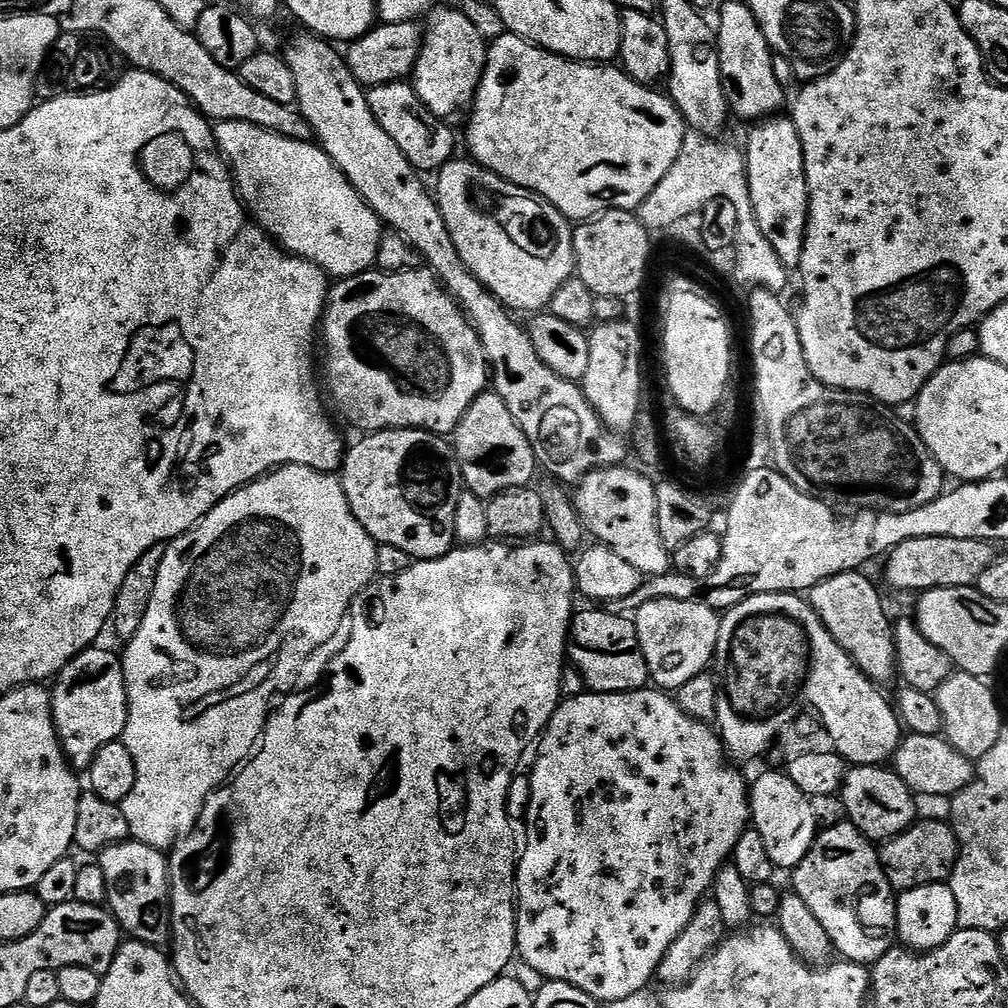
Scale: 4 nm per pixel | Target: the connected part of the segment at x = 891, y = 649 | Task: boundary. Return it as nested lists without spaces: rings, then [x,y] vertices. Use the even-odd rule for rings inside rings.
[[[863,571],[843,572],[834,578],[815,584],[806,599],[818,614],[818,618],[830,630],[834,642],[846,650],[846,654],[877,685],[884,683],[898,672],[896,662],[896,638],[893,623],[884,609],[884,600]]]

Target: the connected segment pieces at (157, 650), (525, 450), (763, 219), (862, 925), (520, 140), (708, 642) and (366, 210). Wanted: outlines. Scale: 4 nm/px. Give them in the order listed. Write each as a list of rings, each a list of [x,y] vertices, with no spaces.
[[[286,464],[254,483],[231,492],[225,500],[218,502],[218,506],[211,508],[189,532],[184,532],[164,548],[158,582],[150,598],[146,618],[142,618],[138,634],[134,634],[134,638],[127,641],[125,648],[128,649],[122,652],[128,691],[128,721],[122,742],[126,750],[130,750],[130,758],[134,758],[136,771],[134,790],[130,790],[122,805],[131,839],[146,846],[168,850],[180,837],[187,836],[196,827],[202,802],[207,800],[210,792],[215,792],[218,786],[223,785],[226,778],[231,777],[234,770],[241,767],[242,762],[249,759],[258,738],[263,737],[266,713],[273,707],[272,695],[280,691],[283,693],[283,688],[295,678],[296,668],[303,666],[304,659],[315,648],[320,648],[327,640],[334,639],[340,627],[345,627],[352,601],[362,589],[377,579],[376,545],[362,522],[354,518],[344,487],[340,485],[339,475],[319,472],[301,464]]]
[[[486,390],[470,402],[454,433],[454,451],[464,488],[486,502],[515,488],[527,488],[537,479],[534,450],[526,434],[522,434],[522,426],[514,422],[514,414],[510,414],[506,402],[495,390]]]
[[[787,115],[769,116],[751,125],[746,147],[746,167],[750,202],[754,202],[754,218],[766,234],[766,242],[774,246],[774,254],[782,258],[789,270],[799,269],[804,249],[804,232],[808,228],[808,183],[802,154],[802,138]]]
[[[853,824],[823,829],[791,876],[791,887],[822,922],[833,949],[843,959],[871,966],[894,947],[896,896],[880,865],[877,845]]]
[[[503,35],[489,43],[486,66],[476,91],[476,100],[467,117],[467,120],[469,119],[468,148],[472,151],[469,152],[471,159],[475,160],[481,168],[488,168],[494,174],[501,176],[503,180],[510,181],[516,189],[528,194],[535,194],[548,204],[553,204],[570,222],[587,222],[600,216],[603,212],[613,210],[639,209],[641,202],[654,190],[654,186],[658,186],[658,182],[662,182],[662,178],[666,178],[666,170],[670,170],[670,166],[674,166],[674,162],[682,150],[686,125],[678,106],[672,101],[672,97],[655,87],[639,84],[619,67],[601,66],[596,62],[568,60],[565,56],[557,56],[555,52],[547,52],[545,48],[539,48],[537,44],[529,44],[520,36]]]
[[[651,600],[634,614],[638,642],[646,658],[651,683],[660,690],[686,686],[690,678],[701,675],[713,663],[720,629],[717,609],[699,600]]]
[[[219,122],[215,125],[214,135],[216,146],[221,156],[224,157],[238,189],[238,195],[246,205],[247,211],[251,213],[257,224],[280,245],[286,252],[291,252],[294,256],[300,256],[304,260],[309,260],[311,264],[316,264],[321,270],[328,273],[332,278],[343,278],[345,276],[357,276],[369,271],[375,265],[376,255],[378,254],[378,242],[382,231],[382,221],[376,217],[374,210],[354,190],[354,186],[348,179],[340,173],[336,163],[330,159],[324,149],[315,143],[307,140],[291,140],[285,136],[274,134],[270,130],[262,130],[258,126],[250,126],[250,122]]]

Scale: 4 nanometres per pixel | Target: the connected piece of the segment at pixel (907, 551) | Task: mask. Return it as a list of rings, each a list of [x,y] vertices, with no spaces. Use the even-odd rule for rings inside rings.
[[[910,538],[887,553],[888,580],[896,588],[904,592],[923,594],[931,588],[971,588],[976,579],[996,560],[998,549],[995,543],[987,540],[971,540],[970,538]]]

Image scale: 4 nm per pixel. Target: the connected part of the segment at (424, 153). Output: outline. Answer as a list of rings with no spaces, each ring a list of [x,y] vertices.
[[[397,82],[374,86],[368,92],[368,101],[378,126],[382,126],[382,130],[386,130],[386,134],[390,134],[390,138],[394,138],[398,150],[402,150],[402,154],[406,154],[406,158],[413,164],[417,172],[421,174],[435,173],[441,166],[453,159],[455,152],[452,151],[456,148],[456,136],[452,133],[453,125],[439,120],[434,114],[430,114],[430,110],[424,105],[422,98],[418,98],[418,94],[413,90],[411,83]]]

